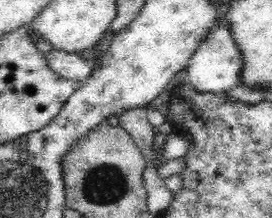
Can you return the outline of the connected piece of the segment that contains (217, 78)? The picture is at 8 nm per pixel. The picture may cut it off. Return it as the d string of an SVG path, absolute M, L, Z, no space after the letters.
M221 17L217 18L208 36L197 46L195 53L189 58L185 71L189 77L190 84L199 93L226 92L233 87L241 85L240 71L242 70L242 59L237 46L232 38L229 24Z

